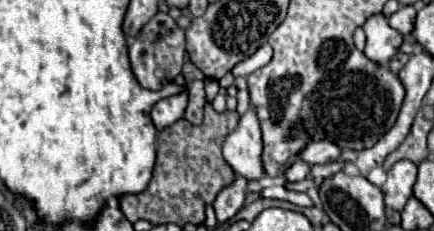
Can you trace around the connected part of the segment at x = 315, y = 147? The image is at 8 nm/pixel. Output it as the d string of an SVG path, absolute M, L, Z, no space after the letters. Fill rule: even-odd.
M321 139L319 143L309 143L299 157L311 165L317 165L317 163L323 165L323 163L335 161L339 155L341 155L341 149L335 147L335 143L327 143L325 139Z

